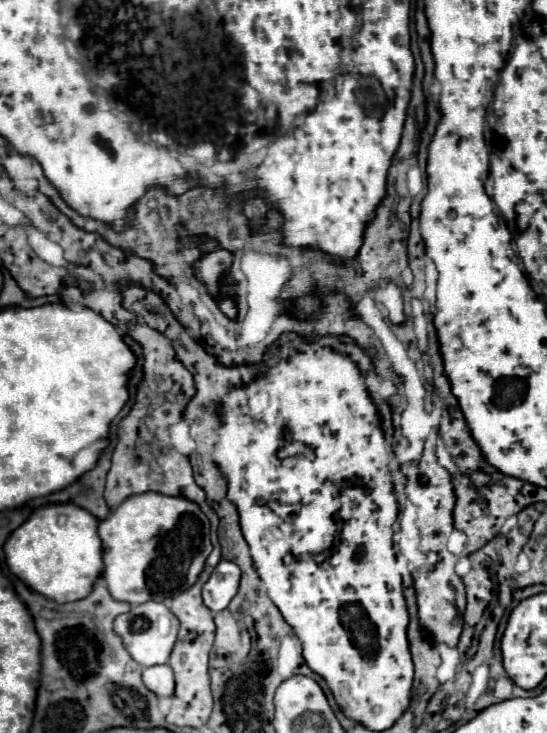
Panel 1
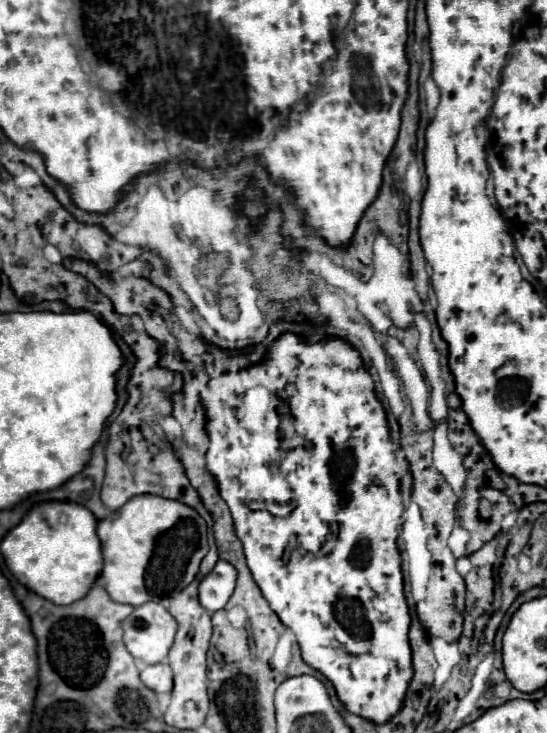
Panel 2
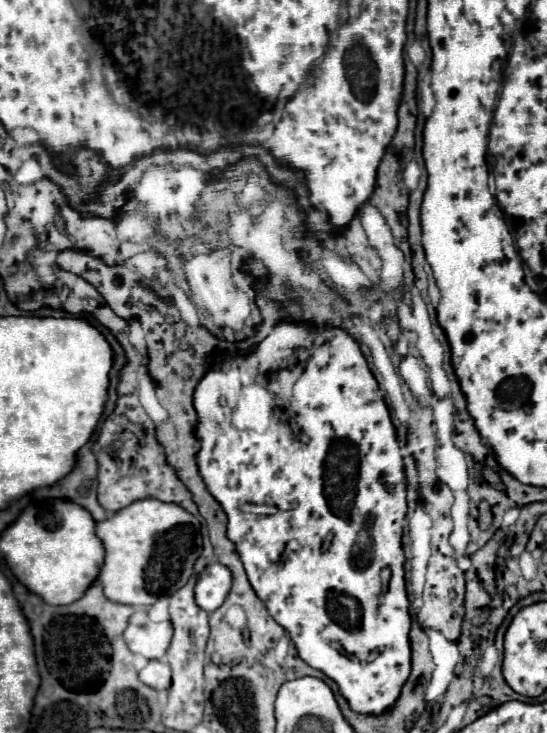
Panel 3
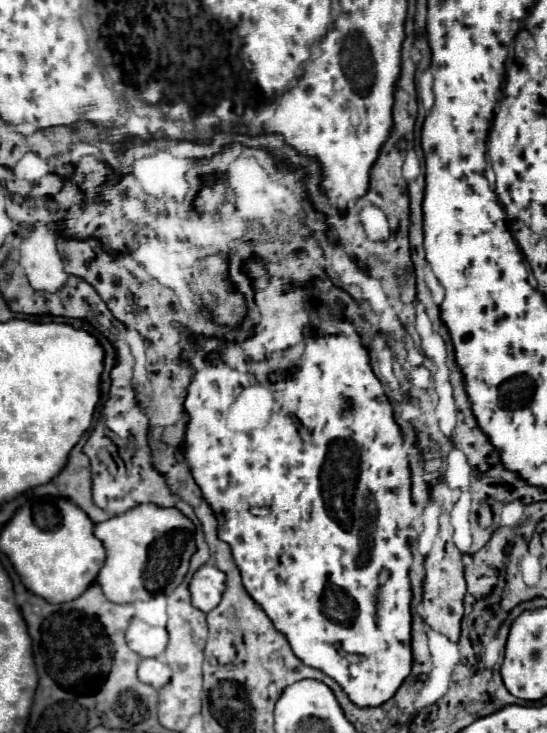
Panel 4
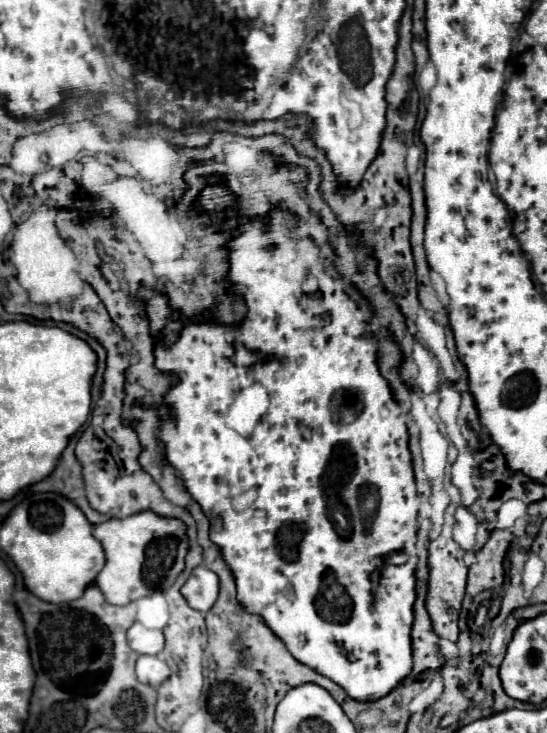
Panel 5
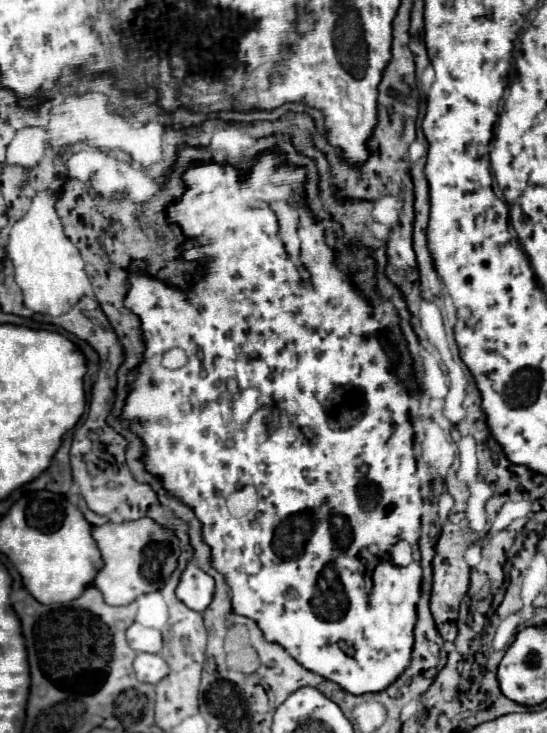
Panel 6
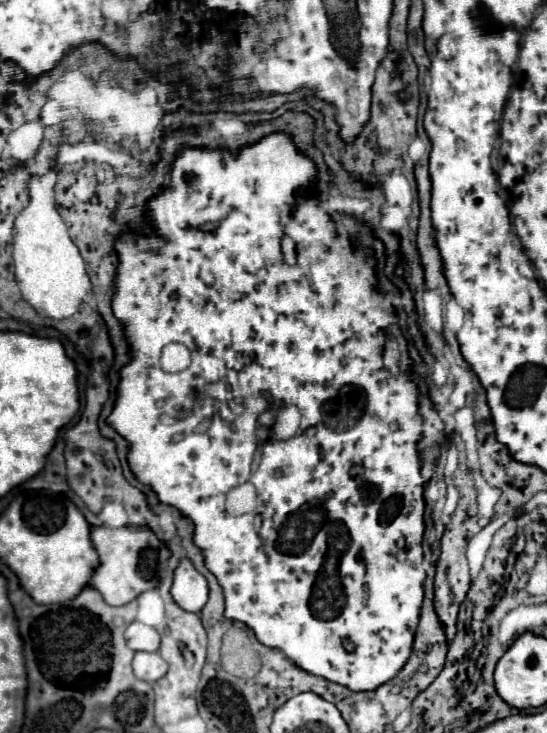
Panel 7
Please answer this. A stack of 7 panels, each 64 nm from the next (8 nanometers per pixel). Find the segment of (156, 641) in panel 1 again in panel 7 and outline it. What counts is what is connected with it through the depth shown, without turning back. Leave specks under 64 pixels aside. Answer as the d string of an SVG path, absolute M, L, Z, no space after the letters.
M132 622L126 630L126 642L132 650L156 652L160 648L160 634L142 622Z

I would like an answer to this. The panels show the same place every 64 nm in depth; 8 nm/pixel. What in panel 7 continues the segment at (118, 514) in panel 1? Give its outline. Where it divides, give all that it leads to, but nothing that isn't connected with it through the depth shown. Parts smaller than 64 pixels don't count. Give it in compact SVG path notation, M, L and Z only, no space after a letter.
M98 526L92 528L92 542L100 556L100 566L94 572L90 586L94 586L108 604L124 606L132 602L146 590L158 586L158 562L162 556L170 556L168 546L156 538L152 528L136 528L136 526L122 526L122 528L106 528Z

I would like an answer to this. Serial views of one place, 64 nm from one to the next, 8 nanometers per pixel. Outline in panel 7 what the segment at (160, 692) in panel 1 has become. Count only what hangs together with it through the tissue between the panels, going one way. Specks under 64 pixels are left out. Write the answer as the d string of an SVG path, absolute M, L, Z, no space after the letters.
M136 652L132 660L132 668L140 680L150 684L160 680L168 672L168 664L158 652Z

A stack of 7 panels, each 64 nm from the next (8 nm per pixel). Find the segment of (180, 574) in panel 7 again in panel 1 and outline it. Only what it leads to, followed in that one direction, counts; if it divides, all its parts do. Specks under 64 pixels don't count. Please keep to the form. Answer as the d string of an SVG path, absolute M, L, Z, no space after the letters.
M220 560L220 564L214 568L210 580L204 584L202 588L202 598L204 604L212 610L212 612L220 612L226 610L230 600L236 596L238 592L238 584L240 584L240 568L230 562L230 560Z

